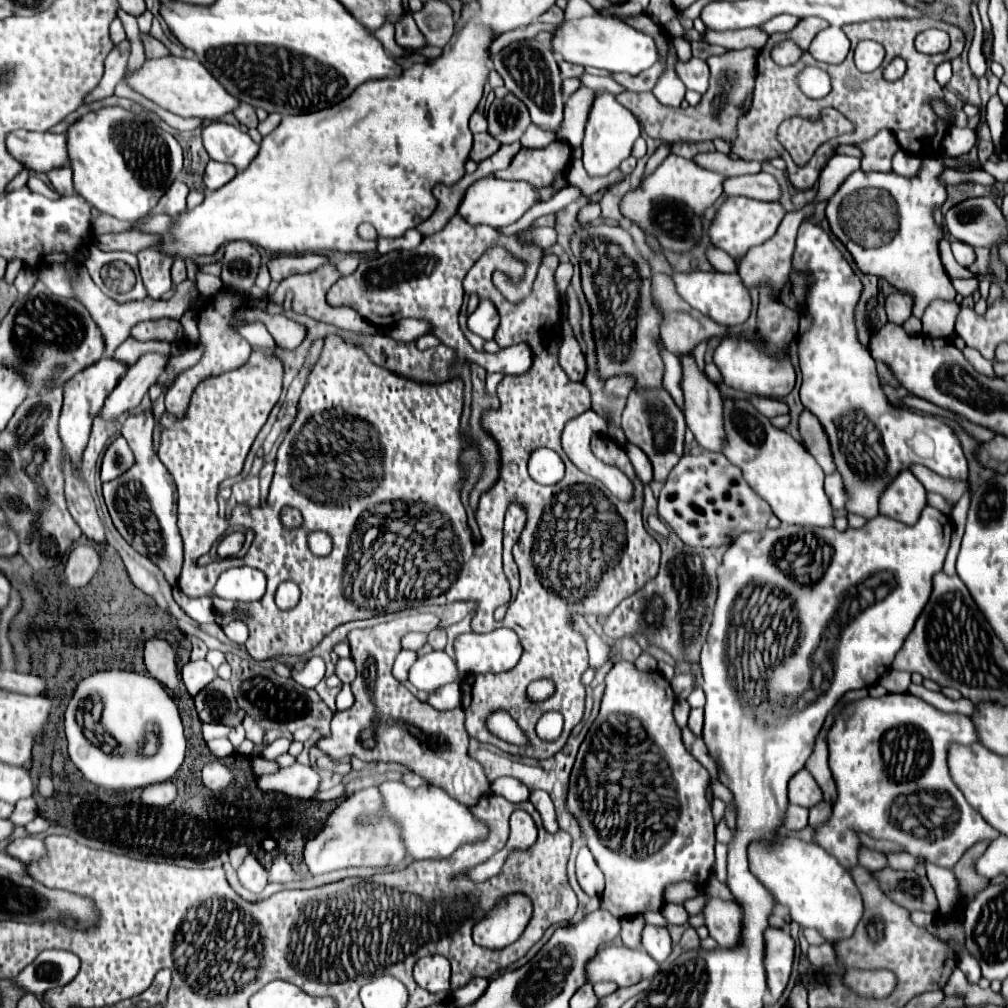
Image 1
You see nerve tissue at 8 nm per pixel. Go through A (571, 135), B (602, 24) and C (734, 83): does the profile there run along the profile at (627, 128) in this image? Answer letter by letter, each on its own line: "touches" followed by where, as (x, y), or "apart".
A: touches (587, 119)
B: apart
C: touches (627, 109)

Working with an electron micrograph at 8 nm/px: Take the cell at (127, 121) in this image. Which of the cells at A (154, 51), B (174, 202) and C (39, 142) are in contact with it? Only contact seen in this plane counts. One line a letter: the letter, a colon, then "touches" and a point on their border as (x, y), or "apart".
A: apart
B: touches (162, 194)
C: touches (67, 149)

